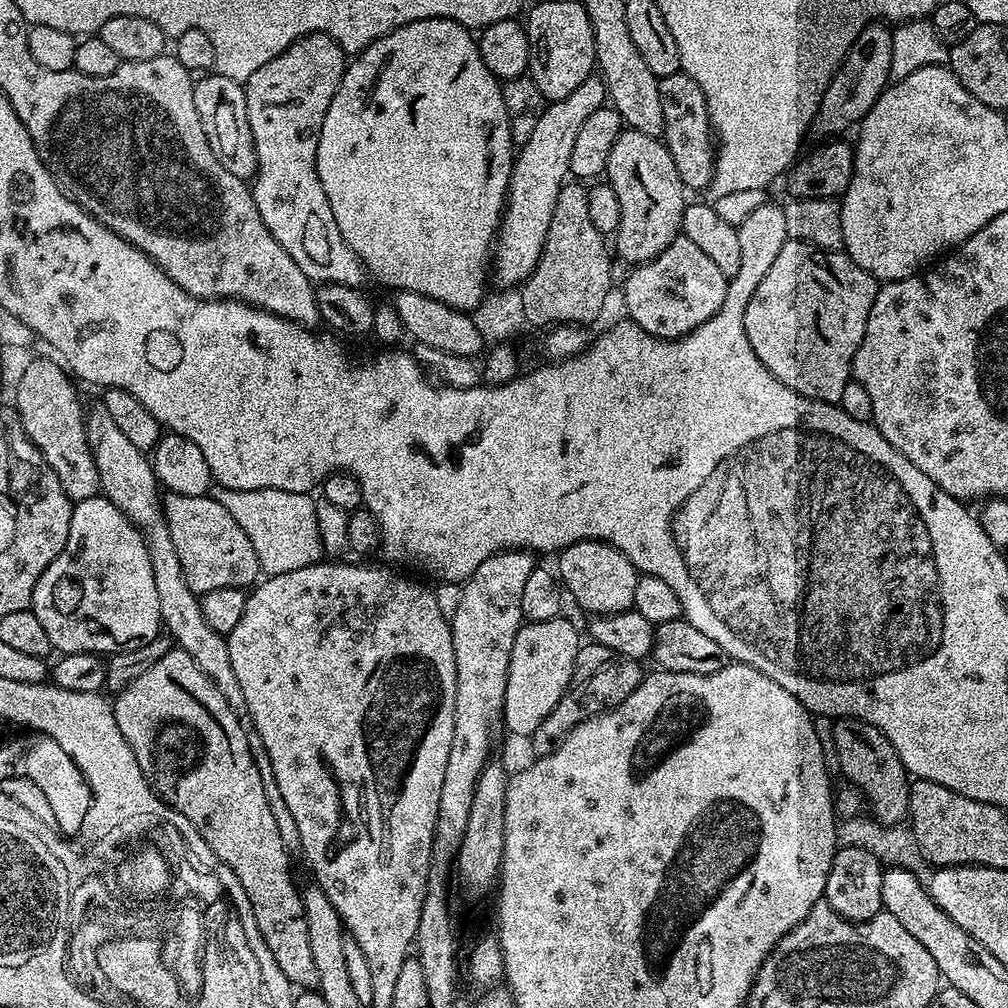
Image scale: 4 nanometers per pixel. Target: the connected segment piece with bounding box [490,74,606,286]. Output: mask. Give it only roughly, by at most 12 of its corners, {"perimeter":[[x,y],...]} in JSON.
{"perimeter":[[593,74],[549,103],[515,153],[490,272],[538,266],[582,122],[605,107]]}

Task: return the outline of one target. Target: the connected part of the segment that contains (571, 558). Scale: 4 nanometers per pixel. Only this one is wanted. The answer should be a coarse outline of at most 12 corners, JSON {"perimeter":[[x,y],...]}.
{"perimeter":[[613,544],[559,553],[563,591],[593,617],[627,612],[641,573]]}

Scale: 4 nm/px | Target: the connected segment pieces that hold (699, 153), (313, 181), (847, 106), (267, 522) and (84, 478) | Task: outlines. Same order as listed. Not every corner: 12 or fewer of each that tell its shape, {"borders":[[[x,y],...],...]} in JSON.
{"borders":[[[685,72],[659,77],[664,145],[689,189],[712,183],[706,98]],[[321,32],[244,84],[266,230],[320,284],[360,288],[316,169],[346,54]],[[867,24],[811,131],[859,125],[890,83],[892,28]],[[213,487],[264,576],[321,563],[316,500]],[[34,358],[14,411],[75,502],[100,492],[85,401]]]}

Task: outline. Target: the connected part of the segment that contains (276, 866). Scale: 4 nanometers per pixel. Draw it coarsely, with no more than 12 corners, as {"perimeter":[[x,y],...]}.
{"perimeter":[[173,647],[118,693],[153,793],[246,890],[293,986],[302,892],[248,732]]}

